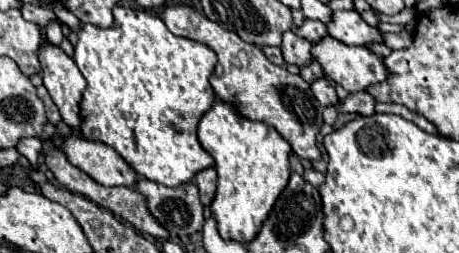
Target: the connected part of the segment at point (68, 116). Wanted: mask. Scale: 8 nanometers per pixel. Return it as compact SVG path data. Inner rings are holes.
M47 39L39 49L41 77L53 103L57 105L63 121L77 129L79 127L79 99L85 89L85 77L77 69L75 61L57 45Z

